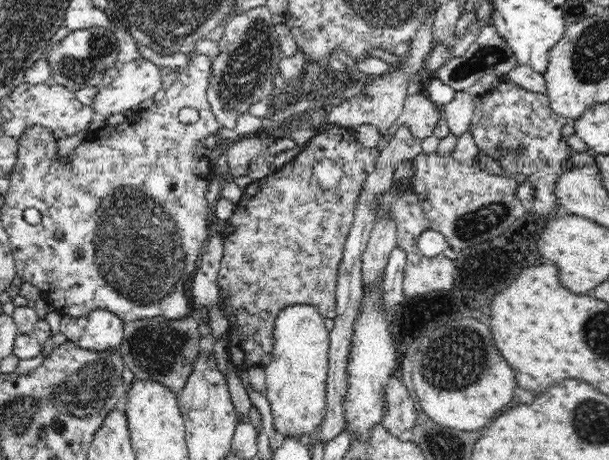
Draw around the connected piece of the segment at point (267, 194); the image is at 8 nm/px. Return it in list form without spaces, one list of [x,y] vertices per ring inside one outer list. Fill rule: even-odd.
[[[324,129],[301,149],[289,163],[266,178],[253,181],[244,190],[234,213],[226,220],[223,234],[223,258],[218,273],[222,296],[228,298],[236,317],[233,330],[227,331],[229,359],[241,369],[254,365],[266,366],[272,359],[273,327],[278,313],[292,305],[310,305],[319,310],[327,321],[336,317],[335,291],[338,268],[345,253],[345,242],[353,229],[358,199],[361,198],[364,179],[373,173],[379,151],[368,149],[356,141],[352,129]],[[322,159],[334,161],[342,169],[343,177],[336,188],[324,189],[313,175],[314,164]]]

